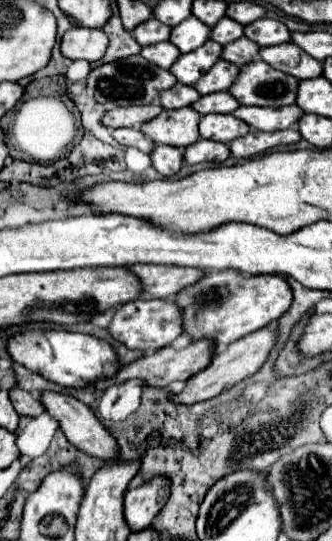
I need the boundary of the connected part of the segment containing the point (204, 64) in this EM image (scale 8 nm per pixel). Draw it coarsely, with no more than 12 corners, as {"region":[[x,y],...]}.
{"region":[[206,41],[184,53],[170,73],[194,85],[218,59],[222,45]]}

